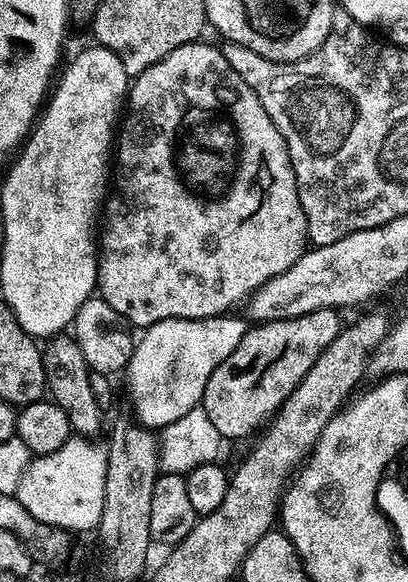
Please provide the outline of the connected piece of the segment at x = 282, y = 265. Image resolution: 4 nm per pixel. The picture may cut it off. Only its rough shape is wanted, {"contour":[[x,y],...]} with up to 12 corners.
{"contour":[[223,51],[135,76],[98,295],[231,313],[310,244]]}

